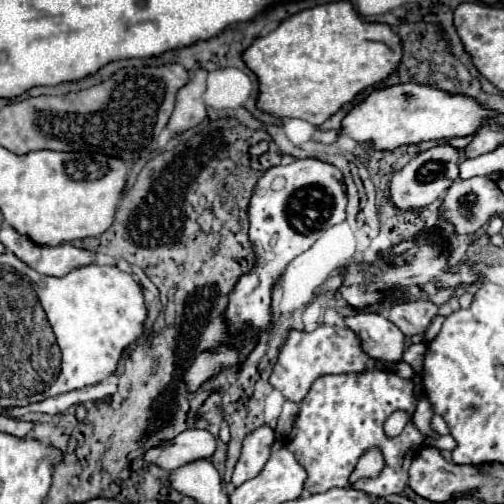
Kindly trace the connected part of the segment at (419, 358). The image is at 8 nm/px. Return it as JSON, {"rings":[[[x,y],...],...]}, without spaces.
{"rings":[[[418,343],[418,345],[410,345],[404,355],[402,355],[402,361],[408,363],[416,373],[422,371],[422,365],[424,365],[424,355],[426,355],[426,343]]]}

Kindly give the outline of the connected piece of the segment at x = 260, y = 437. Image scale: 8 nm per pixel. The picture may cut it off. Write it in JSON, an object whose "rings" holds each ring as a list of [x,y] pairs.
{"rings":[[[268,425],[258,427],[244,439],[242,455],[240,455],[234,475],[232,475],[234,487],[242,485],[248,479],[254,479],[262,471],[262,467],[266,465],[266,461],[270,457],[272,443],[274,443],[274,431]]]}

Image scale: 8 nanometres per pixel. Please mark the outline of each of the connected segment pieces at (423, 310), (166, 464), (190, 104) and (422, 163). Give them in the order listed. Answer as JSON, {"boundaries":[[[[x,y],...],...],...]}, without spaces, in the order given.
{"boundaries":[[[[396,301],[390,305],[388,319],[404,333],[404,335],[416,335],[426,331],[432,317],[438,315],[438,307],[430,301]]],[[[186,429],[170,441],[150,447],[144,453],[144,461],[156,463],[158,467],[172,471],[182,467],[192,459],[208,459],[216,449],[216,439],[212,433],[202,429]]],[[[198,69],[194,79],[178,91],[176,109],[168,121],[168,129],[172,131],[172,135],[184,133],[204,121],[206,107],[202,95],[206,91],[206,75],[208,73],[204,69]]],[[[436,145],[424,153],[418,153],[408,165],[404,165],[400,171],[394,173],[390,181],[388,199],[400,211],[424,209],[436,199],[440,199],[442,191],[446,191],[456,179],[458,179],[458,151],[448,145]]]]}

